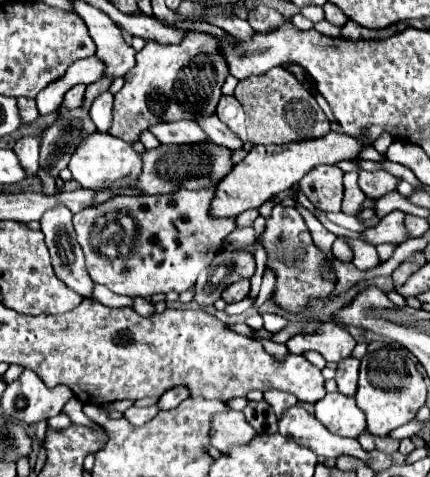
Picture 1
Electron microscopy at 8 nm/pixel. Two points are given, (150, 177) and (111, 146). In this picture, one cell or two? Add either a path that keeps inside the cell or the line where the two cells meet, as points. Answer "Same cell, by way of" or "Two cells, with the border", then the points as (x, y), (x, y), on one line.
Two cells, with the border (127, 181), (129, 184), (132, 185), (137, 184), (137, 180), (139, 179), (140, 173), (143, 169), (143, 161), (141, 155)

